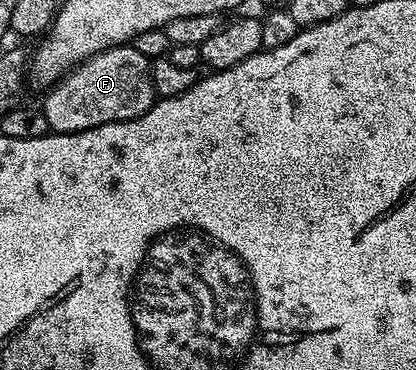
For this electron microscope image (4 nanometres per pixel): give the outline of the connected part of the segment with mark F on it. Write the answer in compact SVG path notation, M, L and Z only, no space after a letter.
M119 46L97 52L91 60L79 64L45 93L40 101L51 133L83 132L108 122L140 118L156 103L150 66L152 60L133 46Z

